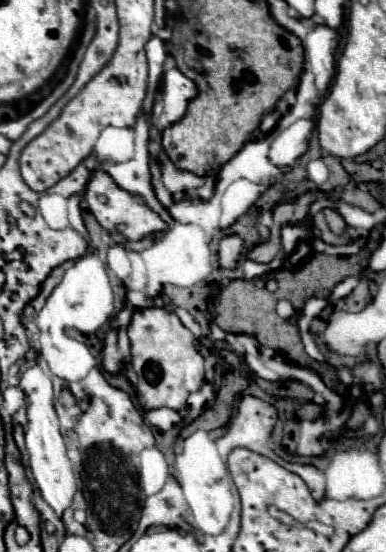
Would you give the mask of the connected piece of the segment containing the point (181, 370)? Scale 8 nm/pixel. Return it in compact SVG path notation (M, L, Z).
M149 307L135 311L129 325L129 339L131 365L137 373L137 393L145 399L145 409L185 409L187 397L203 385L203 357L199 353L199 341L193 333L175 313L161 307Z

